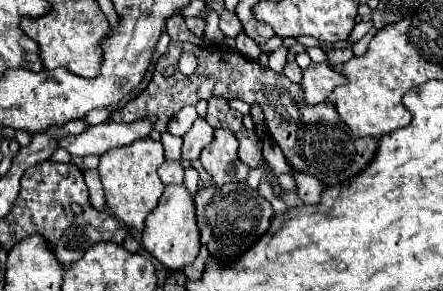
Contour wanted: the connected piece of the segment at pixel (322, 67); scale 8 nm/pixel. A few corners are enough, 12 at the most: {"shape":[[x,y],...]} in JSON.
{"shape":[[310,63],[302,75],[308,105],[326,101],[346,79],[330,63]]}

